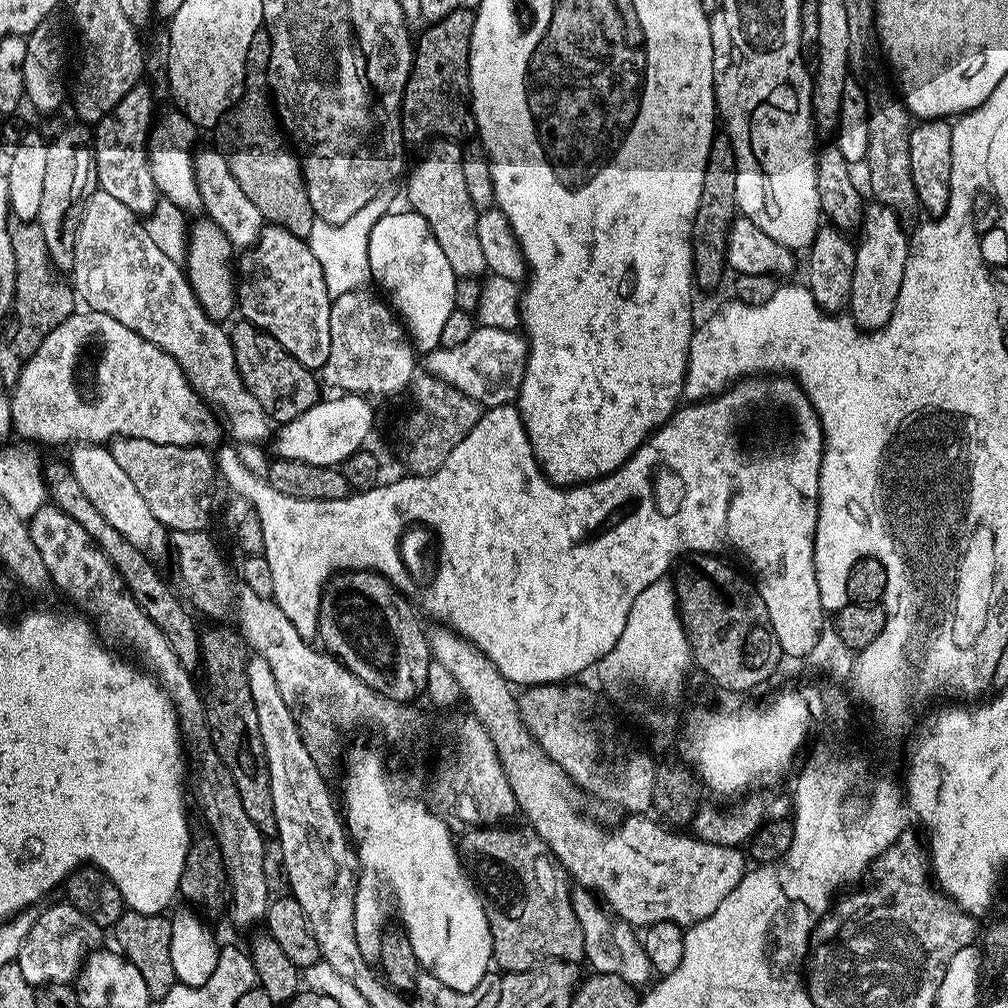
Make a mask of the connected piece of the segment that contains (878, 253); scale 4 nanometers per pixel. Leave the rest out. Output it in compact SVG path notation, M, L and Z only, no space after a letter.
M869 203L864 210L864 219L860 221L858 229L858 243L856 244L856 261L854 262L854 282L850 285L850 315L861 330L879 330L886 326L894 306L898 302L898 290L902 290L902 278L906 270L906 262L910 251L910 236L902 225L901 217L894 210L885 208L883 204Z

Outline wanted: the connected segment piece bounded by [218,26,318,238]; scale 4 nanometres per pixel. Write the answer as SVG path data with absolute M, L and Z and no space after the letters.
M261 26L246 50L245 89L236 97L218 125L218 150L226 158L226 166L230 166L230 174L234 174L246 198L258 206L265 221L269 225L290 230L290 234L306 238L318 217L310 206L310 194L306 190L300 158L286 139L270 95L268 67L271 49L270 34L267 28Z

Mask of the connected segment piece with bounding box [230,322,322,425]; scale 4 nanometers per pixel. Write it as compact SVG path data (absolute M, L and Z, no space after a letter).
M247 322L239 323L230 328L238 374L246 390L250 390L254 398L258 398L269 421L277 425L285 424L298 418L298 414L306 414L310 406L319 404L322 399L320 393L322 384L317 373L313 369L302 366L298 358L291 356L276 339L263 332L258 326Z

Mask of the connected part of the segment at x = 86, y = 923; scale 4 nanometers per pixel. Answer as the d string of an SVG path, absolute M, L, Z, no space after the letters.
M61 902L53 908L44 908L40 917L34 922L33 929L27 934L25 941L22 942L18 963L22 966L22 974L26 982L34 986L48 983L66 983L72 984L75 981L87 955L97 947L100 940L101 929L91 918L82 915L72 904Z

